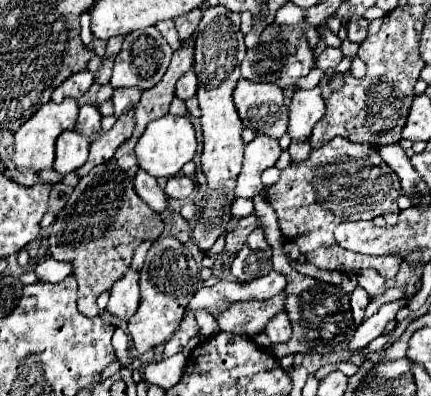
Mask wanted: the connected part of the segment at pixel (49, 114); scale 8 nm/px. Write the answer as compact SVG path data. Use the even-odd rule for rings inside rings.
M64 99L60 105L58 103L46 103L44 107L40 107L40 111L36 111L36 115L32 115L32 119L28 119L16 133L16 149L14 149L14 163L16 167L22 169L44 169L44 167L52 167L54 163L54 145L60 133L74 129L78 119L78 103L74 99Z

